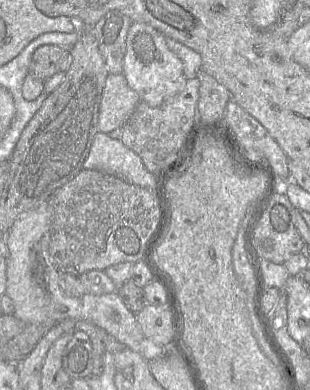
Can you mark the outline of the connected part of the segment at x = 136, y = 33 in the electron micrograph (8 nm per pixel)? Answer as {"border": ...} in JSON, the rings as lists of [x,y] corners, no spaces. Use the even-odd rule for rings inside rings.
{"border":[[[132,21],[127,33],[123,74],[141,101],[151,107],[159,107],[167,99],[182,92],[187,82],[183,63],[169,49],[165,36],[152,26],[137,21]]]}

